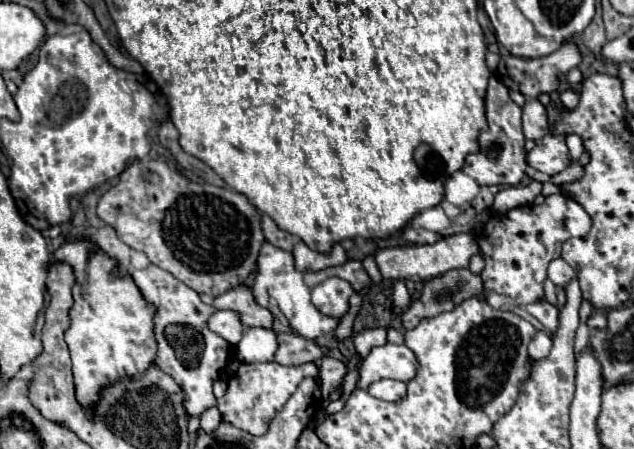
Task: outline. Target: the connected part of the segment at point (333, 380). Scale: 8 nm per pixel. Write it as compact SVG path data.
M324 356L320 360L320 382L322 382L324 398L328 398L328 394L332 394L334 390L338 390L342 386L346 372L348 372L346 364L340 360L334 360L332 356Z

